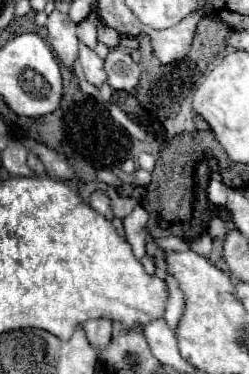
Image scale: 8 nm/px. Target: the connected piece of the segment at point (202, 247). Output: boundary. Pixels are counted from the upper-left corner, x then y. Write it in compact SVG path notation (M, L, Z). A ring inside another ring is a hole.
M202 233L198 239L190 241L190 249L196 251L198 255L202 255L202 257L210 257L210 253L212 253L212 239L210 239L210 235Z

